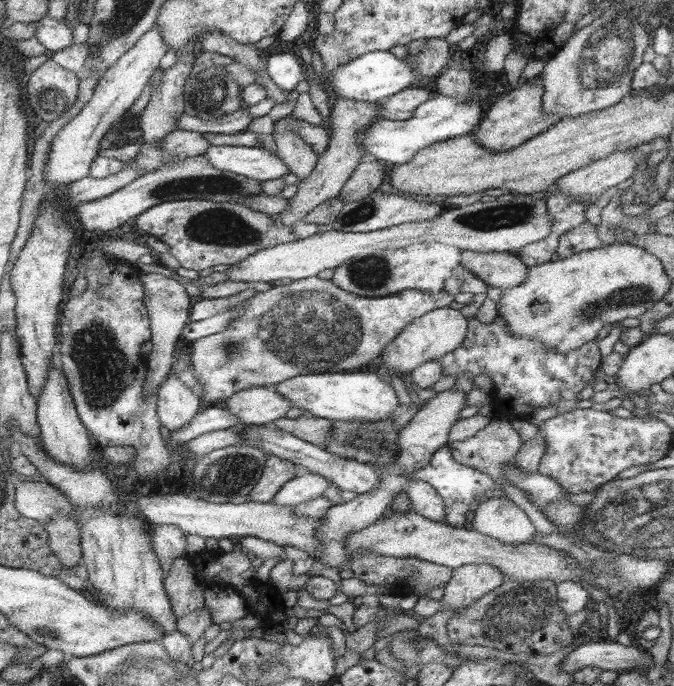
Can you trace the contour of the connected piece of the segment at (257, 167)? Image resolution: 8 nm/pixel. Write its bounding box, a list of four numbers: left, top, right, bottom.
[206,146,289,180]

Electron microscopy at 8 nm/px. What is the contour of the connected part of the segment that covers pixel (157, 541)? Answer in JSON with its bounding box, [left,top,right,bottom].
[150,525,188,572]

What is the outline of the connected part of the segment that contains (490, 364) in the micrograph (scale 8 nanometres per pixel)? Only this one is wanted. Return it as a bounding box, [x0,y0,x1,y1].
[439,317,602,421]

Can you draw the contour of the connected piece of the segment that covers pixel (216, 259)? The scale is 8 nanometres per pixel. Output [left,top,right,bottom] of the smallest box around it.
[132,200,298,272]

